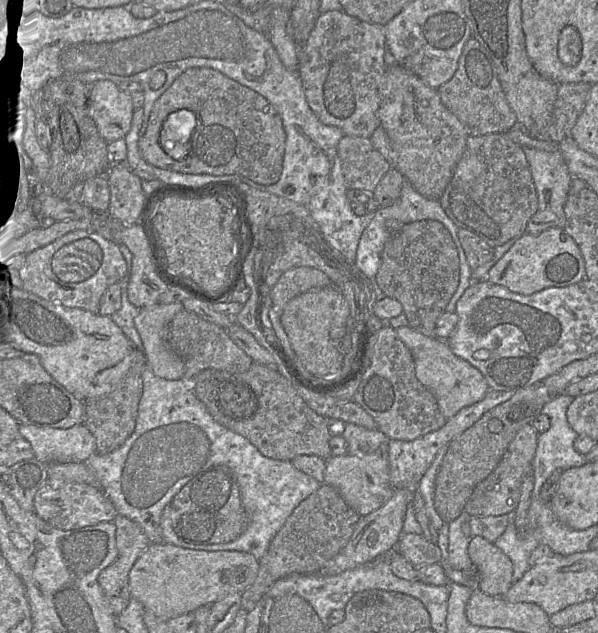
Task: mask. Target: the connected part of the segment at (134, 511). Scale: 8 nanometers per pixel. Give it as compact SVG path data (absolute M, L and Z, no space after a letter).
M149 366L142 372L143 390L138 406L136 425L125 443L107 454L94 453L84 463L95 474L98 483L115 505L118 515L139 524L150 543L164 543L160 526L161 515L173 497L202 472L222 467L234 476L239 487L248 525L244 532L228 543L200 545L193 549L204 551L241 551L252 554L258 561L266 553L272 539L293 510L322 485L311 476L296 469L291 461L264 456L242 435L216 422L195 394L195 379L166 380L157 377Z

